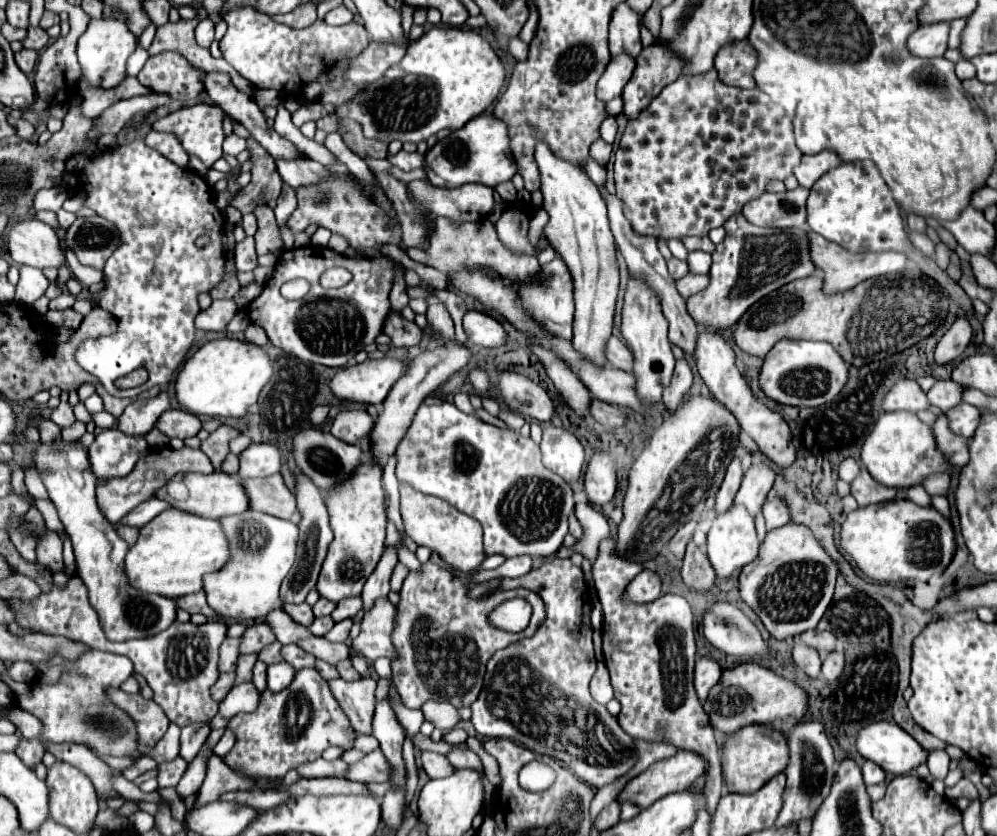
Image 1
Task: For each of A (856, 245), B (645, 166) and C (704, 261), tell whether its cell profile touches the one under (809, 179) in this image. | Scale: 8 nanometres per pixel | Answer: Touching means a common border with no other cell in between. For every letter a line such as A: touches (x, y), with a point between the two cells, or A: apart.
A: touches (823, 174)
B: touches (797, 165)
C: apart

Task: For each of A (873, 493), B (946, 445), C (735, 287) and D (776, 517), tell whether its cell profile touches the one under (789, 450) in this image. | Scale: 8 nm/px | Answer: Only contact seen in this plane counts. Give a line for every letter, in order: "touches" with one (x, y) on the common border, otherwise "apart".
A: apart
B: apart
C: touches (709, 328)
D: apart

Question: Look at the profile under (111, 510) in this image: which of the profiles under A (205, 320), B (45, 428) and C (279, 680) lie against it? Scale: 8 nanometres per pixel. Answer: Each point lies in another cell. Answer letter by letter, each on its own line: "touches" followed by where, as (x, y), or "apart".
A: apart
B: apart
C: apart

